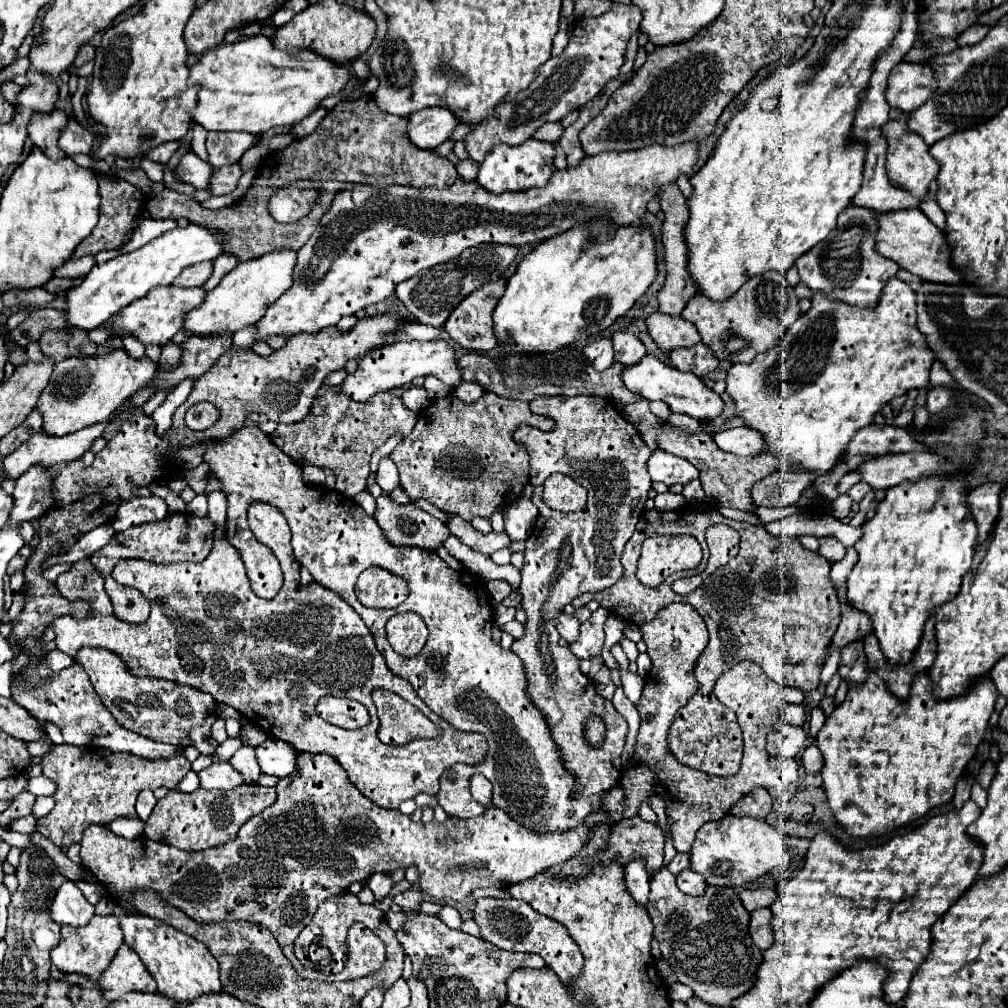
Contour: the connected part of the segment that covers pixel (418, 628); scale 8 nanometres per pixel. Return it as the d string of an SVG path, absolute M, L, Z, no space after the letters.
M397 613L385 628L391 647L408 658L419 655L429 635L425 621L417 613Z

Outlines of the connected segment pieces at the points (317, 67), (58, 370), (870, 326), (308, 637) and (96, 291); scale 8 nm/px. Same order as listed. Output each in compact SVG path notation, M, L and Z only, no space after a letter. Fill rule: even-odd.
M265 35L245 37L243 41L227 43L211 51L205 51L199 57L199 61L191 67L189 83L201 85L199 101L197 107L193 109L193 121L201 123L207 131L247 131L259 135L273 127L295 125L303 121L307 115L321 107L323 99L341 93L353 77L355 75L351 65L347 67L331 63L331 59L325 59L315 51L301 49L297 53L291 53L287 49L277 49L273 41Z
M111 349L103 355L65 359L57 363L49 379L47 389L37 401L37 409L43 413L43 431L49 435L67 435L83 427L105 423L107 417L135 391L145 387L157 373L155 361L147 355L133 359L125 349Z
M889 279L881 291L881 299L875 307L851 307L839 299L831 299L829 295L825 295L823 291L817 291L811 297L811 309L807 313L803 313L785 333L783 337L775 343L775 347L759 353L751 363L733 363L731 369L727 371L727 393L735 399L737 403L737 415L741 419L745 419L745 423L749 427L755 427L757 431L761 431L767 439L767 451L781 457L783 459L783 467L781 471L789 471L793 465L801 465L807 471L815 471L819 475L827 473L829 469L833 469L833 465L837 463L837 459L843 455L845 445L849 443L849 439L853 437L853 433L869 423L873 423L873 415L885 405L889 403L893 397L897 395L905 395L909 389L921 389L929 385L929 369L933 365L933 351L927 345L927 337L917 329L917 313L915 313L915 295L911 291L911 287L907 287L903 281L899 279Z
M255 501L249 505L247 518L255 538L275 553L285 575L283 589L273 599L259 599L251 591L249 577L245 573L245 565L241 561L239 551L223 537L223 539L215 539L211 553L201 563L157 565L143 559L121 559L113 567L115 581L127 587L135 587L143 591L143 595L163 595L163 599L159 599L159 603L151 607L149 619L145 623L127 623L115 617L111 599L103 587L105 579L97 571L97 567L91 563L91 559L85 557L85 559L75 561L69 571L61 573L55 585L59 593L67 599L89 599L93 603L95 615L83 621L73 619L71 615L55 617L51 623L51 629L55 633L57 649L75 657L81 647L103 647L121 655L131 667L131 671L135 671L135 675L151 675L151 677L159 675L163 679L187 683L199 691L211 693L219 703L227 703L235 707L251 723L253 723L253 713L255 713L255 723L269 737L283 739L301 751L335 755L335 759L345 767L355 787L379 807L397 809L403 799L415 797L421 791L429 795L437 795L440 789L439 777L447 767L451 767L453 763L479 763L483 755L487 753L485 739L481 735L461 733L455 727L451 727L447 721L443 721L439 715L435 715L433 711L427 711L425 703L417 697L415 689L407 681L403 681L401 677L393 675L387 669L383 655L375 647L369 627L363 623L363 619L359 619L359 615L349 607L349 603L345 603L335 591L315 581L309 585L301 585L299 563L291 549L291 531L287 527L285 517L279 513L279 509L273 507L271 503ZM377 687L393 691L401 695L405 701L413 703L423 715L427 715L439 727L441 733L433 739L415 739L399 747L381 743L377 737L379 719L377 719L377 711L371 699L371 691ZM323 695L357 699L369 709L369 715L371 715L369 725L355 731L347 731L347 729L337 729L335 725L329 725L327 721L319 719L319 715L315 713L315 703Z
M189 223L187 227L175 227L157 239L149 241L137 251L121 253L115 259L95 265L89 275L83 279L83 283L71 291L67 291L67 315L69 315L69 327L77 329L95 329L103 321L107 321L113 313L127 307L135 299L141 299L147 295L149 289L157 285L171 285L175 277L185 267L191 267L201 261L213 261L221 253L225 253L227 233L221 229L209 229L199 223Z

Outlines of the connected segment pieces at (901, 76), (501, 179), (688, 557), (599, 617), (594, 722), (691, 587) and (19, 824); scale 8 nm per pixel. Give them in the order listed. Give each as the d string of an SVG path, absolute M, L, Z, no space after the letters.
M899 63L889 75L887 101L891 107L911 113L935 93L939 79L927 63Z
M531 137L521 145L499 143L483 159L477 181L491 193L525 191L529 187L543 187L555 171L553 159L555 159L555 143L549 143L549 141L539 141L539 139Z
M656 535L642 544L637 579L645 587L659 587L671 573L695 569L699 563L701 547L691 535Z
M599 607L597 611L591 613L591 617L581 623L579 627L579 637L575 643L569 645L569 649L579 657L579 659L587 659L593 655L601 653L603 641L605 641L605 633L603 633L603 625L607 621L609 613L605 607Z
M589 715L587 721L585 721L585 727L583 727L583 735L587 739L587 743L591 747L601 747L603 741L605 741L605 735L607 733L607 727L605 727L605 721L599 719L597 715Z
M699 573L699 575L695 575L695 577L687 577L687 579L679 579L679 581L675 581L673 583L673 591L675 593L693 593L701 583L703 583L703 577L705 573Z
M29 813L27 817L21 817L21 819L15 819L11 823L11 829L19 831L19 833L35 833L37 831L37 817L33 813Z

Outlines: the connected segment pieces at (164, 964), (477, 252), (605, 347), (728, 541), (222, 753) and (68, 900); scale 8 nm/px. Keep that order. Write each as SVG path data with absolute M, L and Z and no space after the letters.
M139 913L123 915L121 929L123 929L125 943L141 957L141 961L157 981L159 993L177 999L181 1003L189 1003L203 993L221 991L219 963L203 943L195 941L195 937L181 933L173 925L167 925L163 921Z
M487 245L487 247L471 247L459 255L459 259L451 259L449 263L441 263L439 267L433 267L431 271L423 271L403 283L395 289L395 295L407 305L407 311L413 319L419 323L429 323L435 327L441 327L453 307L471 291L481 287L487 281L495 281L509 269L517 255L517 247L503 247L503 245Z
M603 337L603 339L597 339L597 341L591 341L583 347L583 353L587 355L587 359L595 365L597 371L603 371L607 369L611 363L613 363L613 343L611 343L611 337Z
M713 525L707 529L709 547L739 547L739 533L727 525Z
M241 735L239 737L229 737L227 741L223 741L217 751L215 751L215 761L225 761L225 759L231 759L233 753L243 745L241 741Z
M71 881L59 887L51 903L51 919L55 919L59 925L81 927L89 923L93 915L95 915L95 907L85 899L79 887L75 887Z

